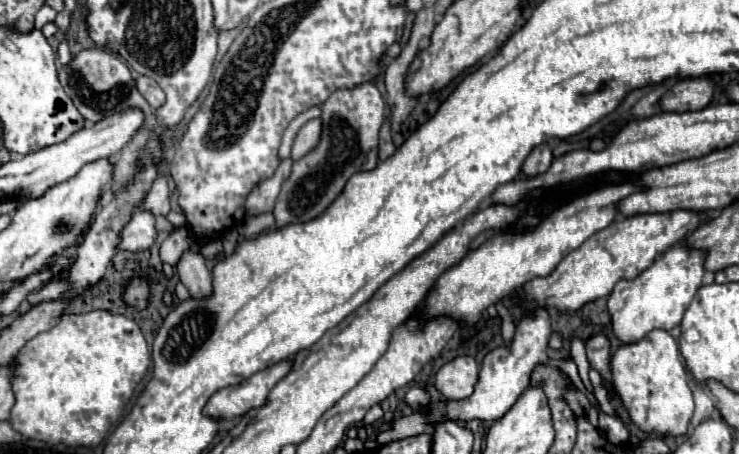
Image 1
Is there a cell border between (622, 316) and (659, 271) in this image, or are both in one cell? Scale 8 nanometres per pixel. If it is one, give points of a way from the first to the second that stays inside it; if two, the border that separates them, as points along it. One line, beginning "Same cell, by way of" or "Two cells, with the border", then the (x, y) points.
Same cell, by way of (642, 303)

